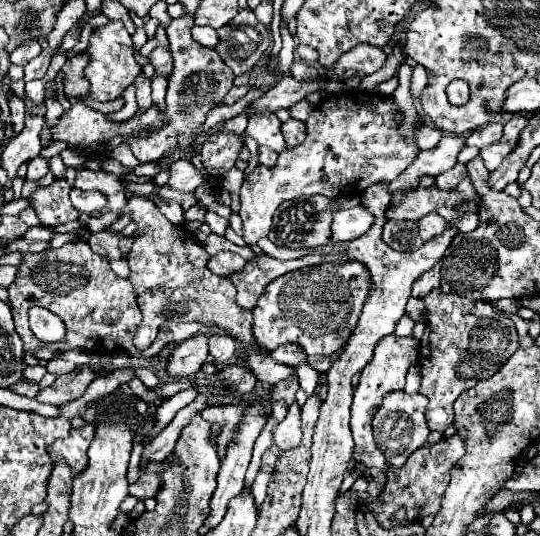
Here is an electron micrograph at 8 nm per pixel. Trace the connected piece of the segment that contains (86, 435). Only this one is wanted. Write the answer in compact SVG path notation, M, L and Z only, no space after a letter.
M87 423L83 429L73 429L67 439L57 439L49 447L51 459L65 461L73 469L73 475L81 475L81 471L85 471L87 461L89 461L87 449L93 441L93 429L95 429L95 425Z

